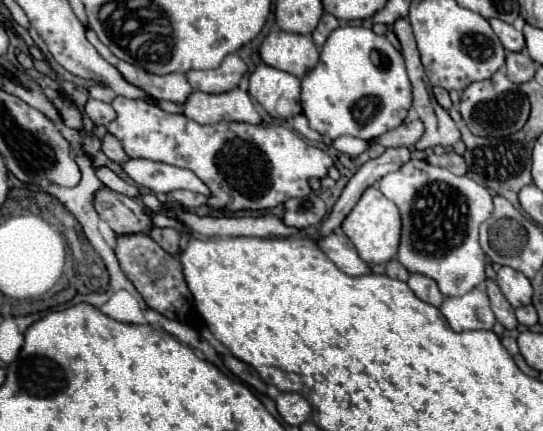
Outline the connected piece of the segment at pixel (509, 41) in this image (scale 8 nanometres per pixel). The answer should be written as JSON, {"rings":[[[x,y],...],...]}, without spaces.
{"rings":[[[490,18],[488,22],[490,22],[492,30],[496,32],[496,36],[500,38],[500,42],[502,42],[502,46],[504,46],[506,50],[520,52],[520,50],[524,48],[524,34],[518,32],[512,24],[506,24],[506,22],[498,20],[498,18]]]}

